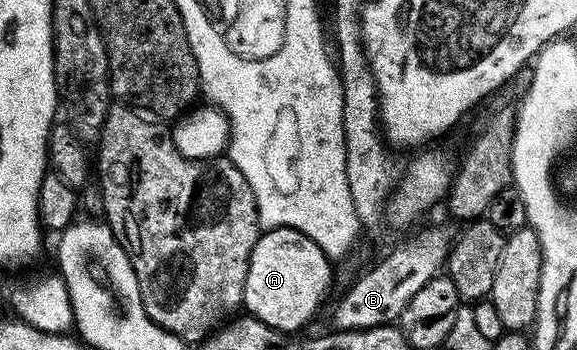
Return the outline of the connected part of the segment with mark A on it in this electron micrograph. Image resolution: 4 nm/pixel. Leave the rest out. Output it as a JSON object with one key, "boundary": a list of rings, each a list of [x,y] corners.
{"boundary":[[[292,228],[259,233],[244,284],[242,306],[245,313],[281,332],[308,325],[330,290],[330,266],[331,259],[324,251],[311,238]]]}

